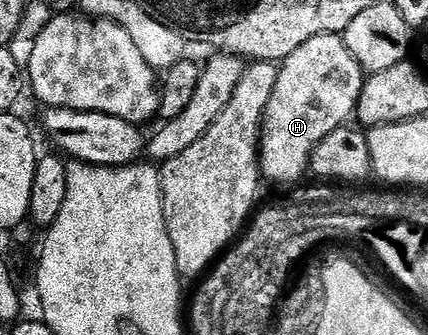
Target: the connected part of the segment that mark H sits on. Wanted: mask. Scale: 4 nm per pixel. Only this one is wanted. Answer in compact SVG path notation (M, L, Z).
M336 35L312 37L312 41L304 41L304 45L300 45L300 49L296 49L296 53L292 53L287 59L281 60L276 77L276 89L273 91L272 97L268 97L268 105L264 109L264 117L262 118L262 134L258 141L258 162L261 178L263 180L271 179L274 183L300 182L302 174L305 176L310 170L310 158L316 149L316 145L320 145L320 141L324 141L324 137L328 137L328 133L332 133L338 127L347 126L351 122L352 116L358 109L358 98L362 92L363 82L364 73L360 69L360 65L354 60L352 53L348 53L342 38Z

